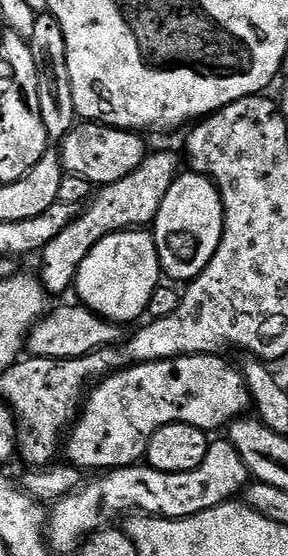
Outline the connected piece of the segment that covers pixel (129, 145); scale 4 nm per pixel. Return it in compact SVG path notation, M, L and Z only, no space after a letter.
M84 121L76 125L61 140L61 161L68 174L76 174L102 188L129 176L147 159L149 147L143 143L144 135L134 130L118 130L98 122Z

